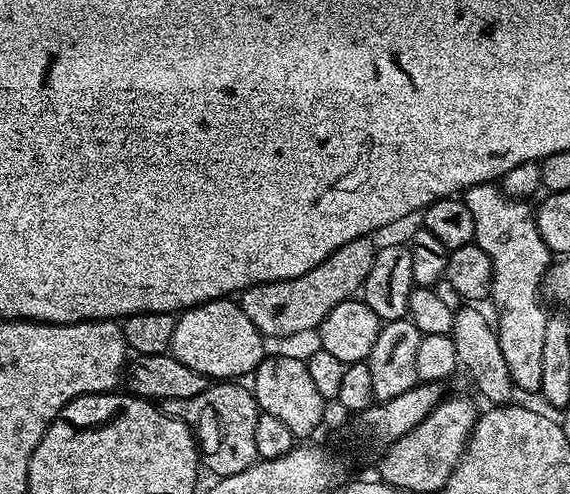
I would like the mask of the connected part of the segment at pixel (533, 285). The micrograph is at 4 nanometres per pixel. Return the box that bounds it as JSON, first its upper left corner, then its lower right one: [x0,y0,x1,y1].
[463,183,551,394]

